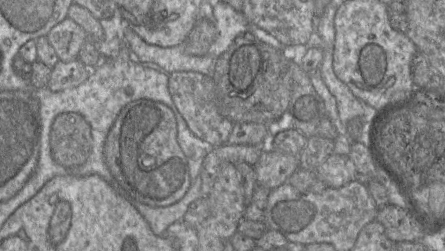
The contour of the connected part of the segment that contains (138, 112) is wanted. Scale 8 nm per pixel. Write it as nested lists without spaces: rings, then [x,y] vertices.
[[[139,99],[124,106],[108,132],[104,155],[113,177],[141,203],[169,206],[181,200],[190,188],[188,161],[177,141],[176,117],[161,102]]]

